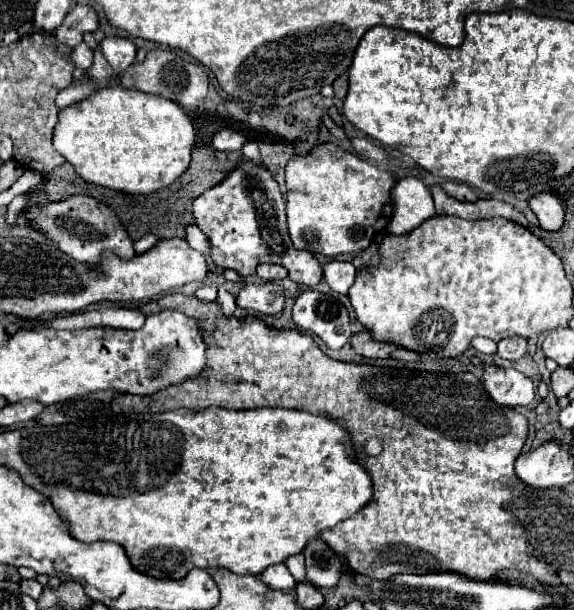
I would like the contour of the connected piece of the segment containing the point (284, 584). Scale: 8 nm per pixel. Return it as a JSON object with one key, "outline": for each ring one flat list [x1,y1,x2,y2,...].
{"outline":[[283,563,267,567,261,573,261,581,267,583,267,587,273,591,293,591,295,589,295,579,291,577,289,569]]}

